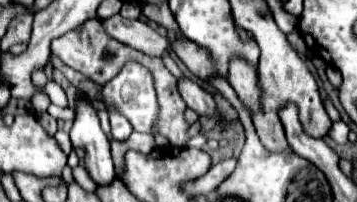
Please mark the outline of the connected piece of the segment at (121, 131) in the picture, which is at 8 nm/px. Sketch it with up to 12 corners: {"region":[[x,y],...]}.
{"region":[[109,109],[111,133],[117,141],[131,135],[131,123],[117,109]]}

